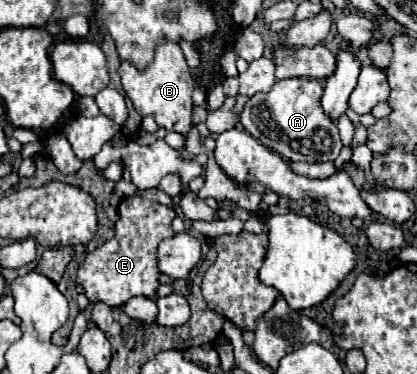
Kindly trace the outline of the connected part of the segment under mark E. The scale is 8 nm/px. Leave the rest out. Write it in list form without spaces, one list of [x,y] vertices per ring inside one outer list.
[[[128,196],[118,204],[118,222],[116,234],[112,240],[104,242],[96,250],[88,252],[84,262],[78,268],[76,282],[84,286],[84,294],[90,302],[104,302],[112,308],[124,306],[132,296],[144,296],[152,302],[158,300],[160,288],[160,268],[156,264],[156,248],[160,240],[172,238],[172,220],[176,218],[174,210],[154,202],[146,196]]]

